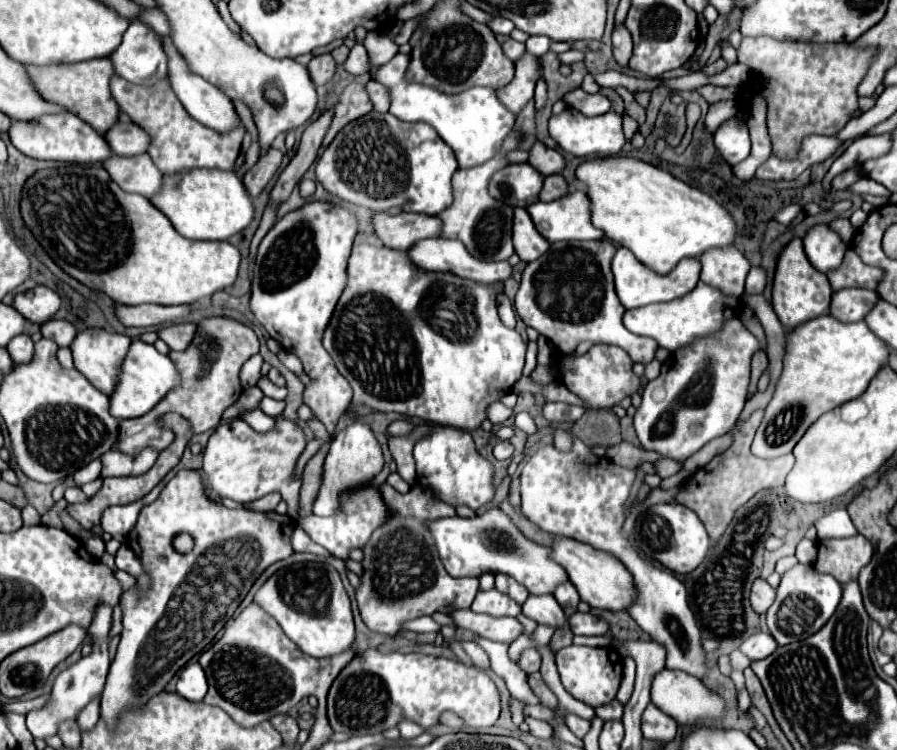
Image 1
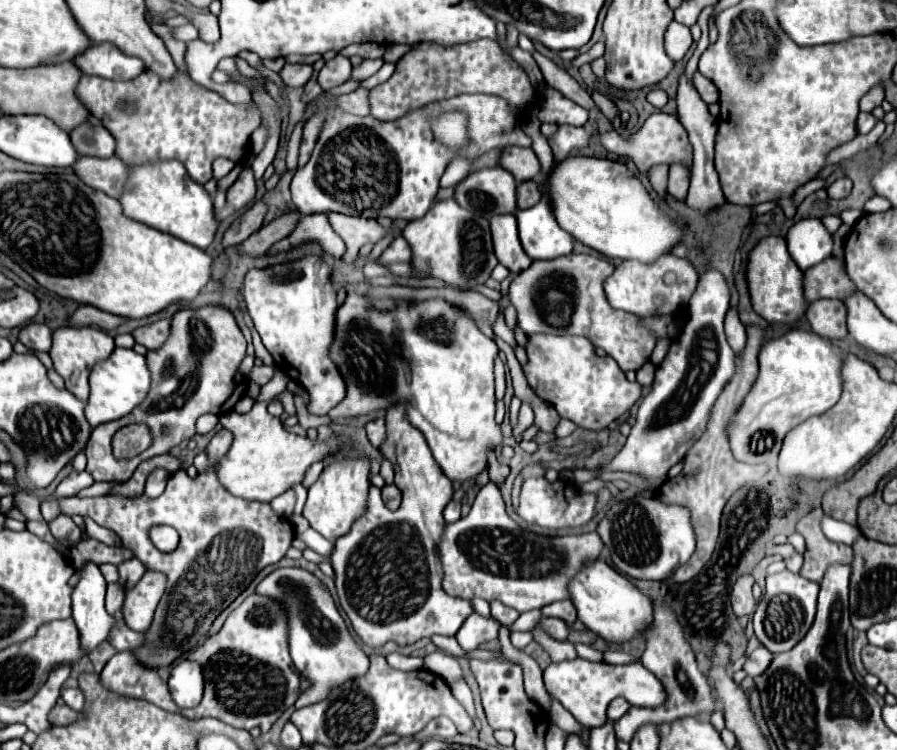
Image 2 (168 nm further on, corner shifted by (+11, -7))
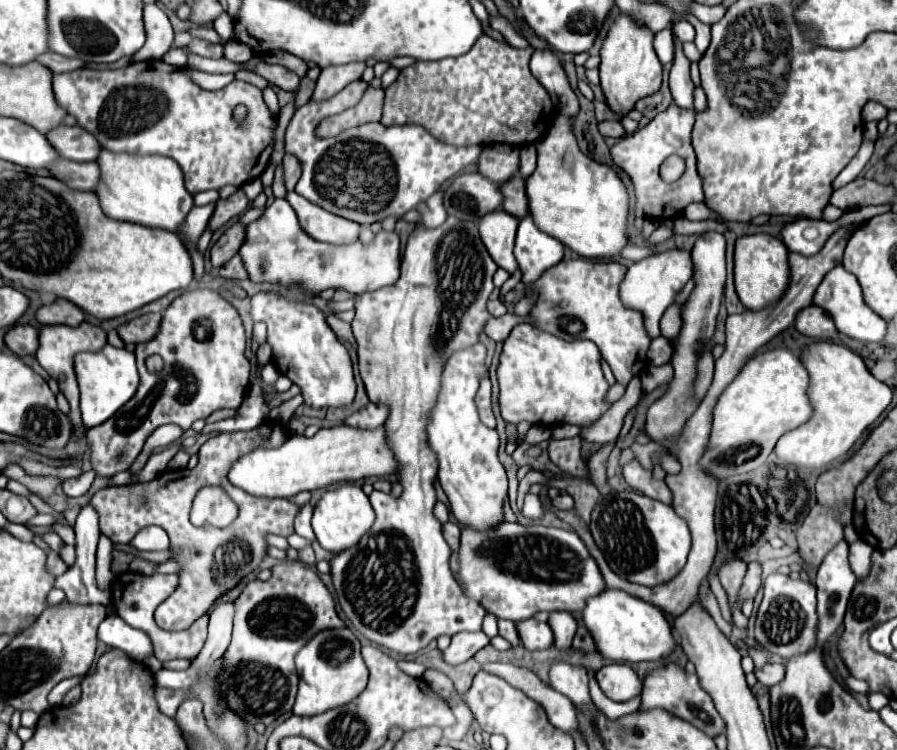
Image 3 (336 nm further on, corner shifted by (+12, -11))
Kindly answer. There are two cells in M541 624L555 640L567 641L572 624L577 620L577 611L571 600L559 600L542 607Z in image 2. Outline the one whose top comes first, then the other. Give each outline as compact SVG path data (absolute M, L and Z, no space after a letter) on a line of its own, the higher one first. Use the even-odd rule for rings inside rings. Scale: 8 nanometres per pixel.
M569 599L552 602L542 607L541 611L542 616L564 620L568 627L572 627L572 624L577 620L576 608Z
M541 616L541 624L549 636L555 640L567 641L569 634L571 634L571 627L560 618Z

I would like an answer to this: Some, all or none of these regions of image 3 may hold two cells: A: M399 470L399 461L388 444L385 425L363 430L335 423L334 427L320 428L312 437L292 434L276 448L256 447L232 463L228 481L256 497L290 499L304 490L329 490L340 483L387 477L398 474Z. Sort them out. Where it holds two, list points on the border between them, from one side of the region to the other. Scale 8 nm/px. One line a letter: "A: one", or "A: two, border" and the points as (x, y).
A: one

